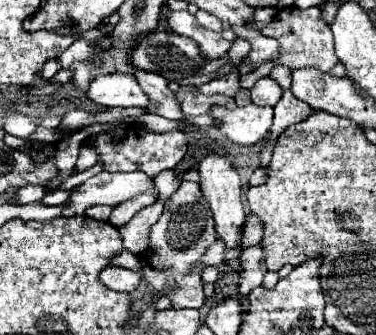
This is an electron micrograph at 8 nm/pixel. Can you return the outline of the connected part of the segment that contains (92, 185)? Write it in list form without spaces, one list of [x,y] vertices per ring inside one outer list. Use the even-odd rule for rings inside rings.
[[[101,172],[73,190],[63,216],[79,216],[95,204],[117,206],[153,188],[153,180],[143,172]]]

